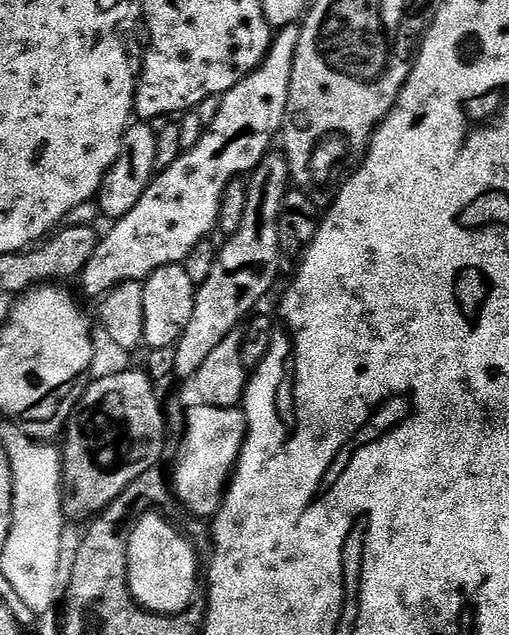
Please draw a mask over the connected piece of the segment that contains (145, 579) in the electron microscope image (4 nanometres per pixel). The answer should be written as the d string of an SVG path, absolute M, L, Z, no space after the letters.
M148 511L137 515L126 537L128 589L137 604L148 612L175 616L193 603L192 595L196 592L196 552L191 542L170 521L163 520L156 513L159 511Z

